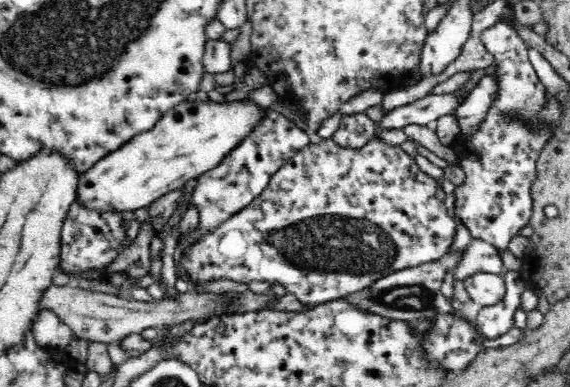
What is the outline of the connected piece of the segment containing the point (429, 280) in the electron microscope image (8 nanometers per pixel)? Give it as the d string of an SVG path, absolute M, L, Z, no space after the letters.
M462 252L445 254L437 261L391 273L387 277L377 279L369 287L363 287L363 289L355 291L355 293L349 293L349 295L343 295L343 297L331 300L349 302L349 304L353 304L360 311L379 314L381 317L387 317L390 321L410 322L421 318L431 319L434 315L441 313L458 313L458 315L463 315L461 310L456 312L453 310L453 307L447 302L441 291L445 271L447 269L452 271L455 265L459 263L461 255Z

